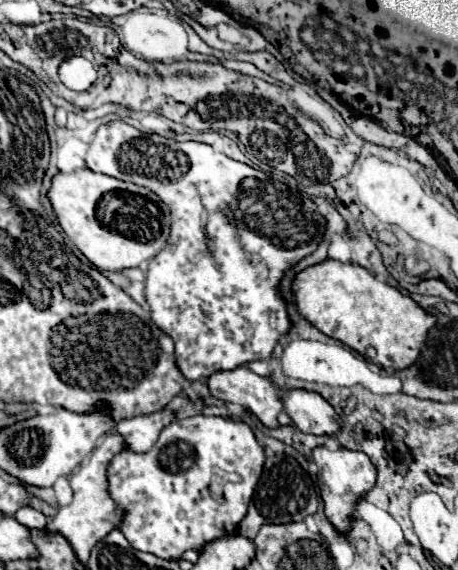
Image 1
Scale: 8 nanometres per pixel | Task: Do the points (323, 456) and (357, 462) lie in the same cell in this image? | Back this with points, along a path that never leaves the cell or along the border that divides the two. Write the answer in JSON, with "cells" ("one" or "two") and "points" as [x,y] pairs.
{"cells":"one","points":[[340,468]]}

